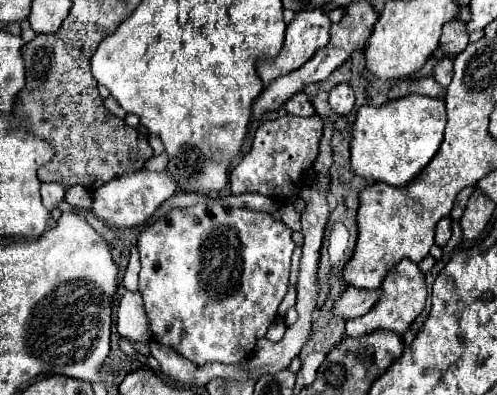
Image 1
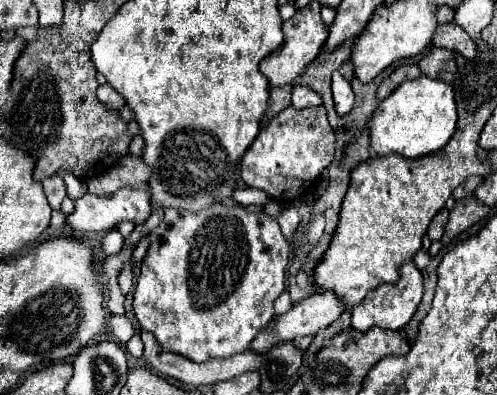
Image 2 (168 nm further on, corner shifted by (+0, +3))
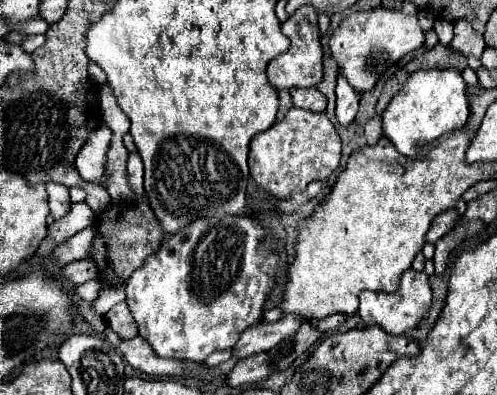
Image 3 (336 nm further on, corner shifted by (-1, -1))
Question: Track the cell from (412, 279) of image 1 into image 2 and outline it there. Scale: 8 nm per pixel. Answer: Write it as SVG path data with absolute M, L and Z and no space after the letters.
M410 260L410 262L402 264L398 282L380 284L378 288L374 288L366 294L362 304L356 304L352 308L352 328L360 330L360 332L368 332L374 326L378 326L382 330L400 330L400 328L404 328L410 322L410 318L414 316L414 312L416 312L416 308L422 300L422 292L424 292L422 274L416 268L416 264Z

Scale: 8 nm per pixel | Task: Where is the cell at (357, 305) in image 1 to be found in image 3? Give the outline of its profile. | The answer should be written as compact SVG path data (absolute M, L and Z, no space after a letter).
M287 314L287 316L283 316L281 320L277 320L273 324L259 322L259 324L247 328L243 332L243 336L239 338L239 344L235 344L233 356L247 358L247 356L257 354L257 352L267 352L273 346L277 346L281 340L285 340L287 336L297 332L301 322L303 320L299 316Z

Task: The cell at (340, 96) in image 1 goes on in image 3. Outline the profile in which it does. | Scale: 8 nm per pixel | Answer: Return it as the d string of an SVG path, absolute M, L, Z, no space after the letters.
M339 74L335 94L337 94L337 110L335 110L337 122L341 126L347 126L353 122L353 118L359 110L359 92L349 86L349 82L345 80L343 74Z

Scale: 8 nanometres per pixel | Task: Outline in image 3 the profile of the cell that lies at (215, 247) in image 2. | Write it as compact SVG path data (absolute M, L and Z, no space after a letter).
M213 216L213 218L199 218L195 222L191 222L187 228L181 228L177 234L169 236L159 252L151 254L145 264L141 268L137 268L131 278L125 282L125 294L127 294L127 304L133 312L133 318L137 322L139 328L139 336L145 338L151 348L155 350L155 354L159 358L171 358L171 360L193 360L193 362L203 362L211 352L215 350L225 350L225 348L233 348L235 342L239 340L241 332L253 324L257 324L263 316L263 304L267 300L267 294L271 292L271 288L275 286L275 270L277 270L277 252L275 252L275 240L271 236L269 230L265 230L263 226L259 226L253 218L249 216Z

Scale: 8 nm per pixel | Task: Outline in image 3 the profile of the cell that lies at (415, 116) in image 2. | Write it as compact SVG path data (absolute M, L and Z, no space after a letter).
M419 70L409 76L401 92L389 102L383 112L383 134L405 156L417 156L423 144L431 144L439 136L459 130L469 120L467 84L459 70Z

